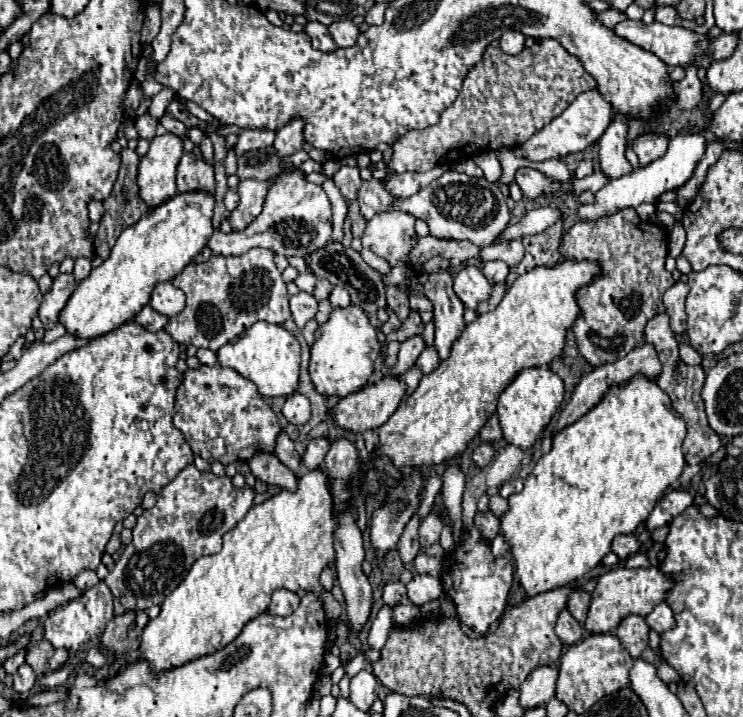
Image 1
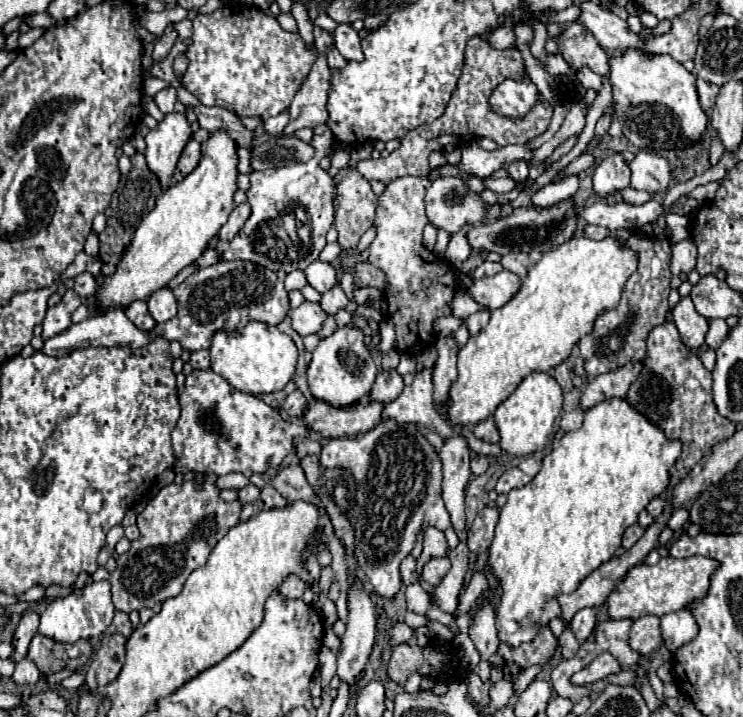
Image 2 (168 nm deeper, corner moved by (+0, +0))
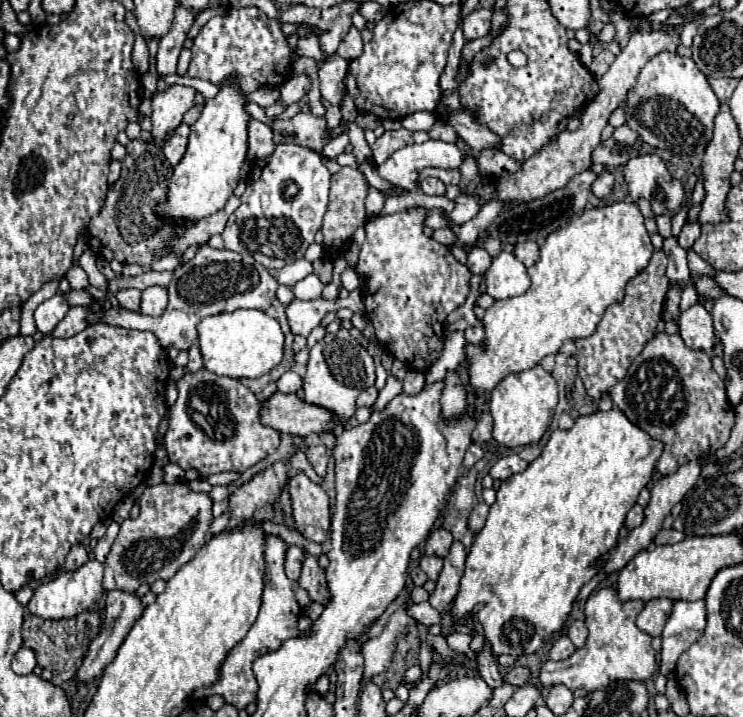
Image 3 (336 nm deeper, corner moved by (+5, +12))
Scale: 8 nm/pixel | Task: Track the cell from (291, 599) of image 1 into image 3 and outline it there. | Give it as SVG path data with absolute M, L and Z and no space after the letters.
M290 546L290 548L288 548L284 568L286 568L286 576L288 576L290 580L298 580L300 570L302 570L304 554L306 554L306 552L304 552L304 548L302 548L302 546Z

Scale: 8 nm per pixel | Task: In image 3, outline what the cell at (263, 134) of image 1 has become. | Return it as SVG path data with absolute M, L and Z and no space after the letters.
M292 74L280 88L282 102L290 106L292 102L300 102L308 96L310 90L310 78L306 74Z

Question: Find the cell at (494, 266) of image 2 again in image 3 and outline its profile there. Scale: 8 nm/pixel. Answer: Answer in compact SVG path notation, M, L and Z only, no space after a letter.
M472 248L472 250L468 252L466 266L468 266L474 274L482 276L482 274L490 268L490 264L492 264L492 258L490 258L490 254L488 254L484 248Z

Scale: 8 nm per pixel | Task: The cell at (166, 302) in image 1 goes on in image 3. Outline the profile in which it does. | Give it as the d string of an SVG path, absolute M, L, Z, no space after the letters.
M150 286L142 292L140 312L146 316L162 316L168 304L168 292L160 286Z

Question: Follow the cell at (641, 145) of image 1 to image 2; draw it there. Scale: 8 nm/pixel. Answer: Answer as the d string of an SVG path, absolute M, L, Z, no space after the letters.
M639 152L629 164L629 168L631 168L631 188L647 190L649 194L667 190L671 174L669 164L663 156L655 156L651 152Z

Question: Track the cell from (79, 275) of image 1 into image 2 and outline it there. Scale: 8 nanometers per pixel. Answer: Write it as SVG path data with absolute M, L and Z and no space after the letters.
M81 272L81 274L75 276L75 286L73 286L73 290L75 290L81 298L89 298L89 296L93 296L95 290L97 290L97 278L95 278L93 274L89 274L89 272Z

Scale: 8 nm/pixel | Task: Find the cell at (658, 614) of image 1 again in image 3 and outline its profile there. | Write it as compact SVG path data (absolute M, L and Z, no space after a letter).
M704 600L696 602L674 602L672 614L662 632L662 662L660 672L664 676L674 672L678 656L690 648L706 628L706 608Z

